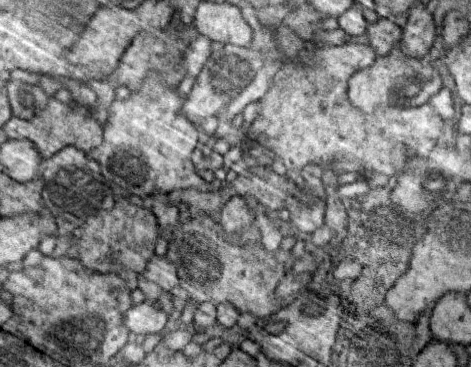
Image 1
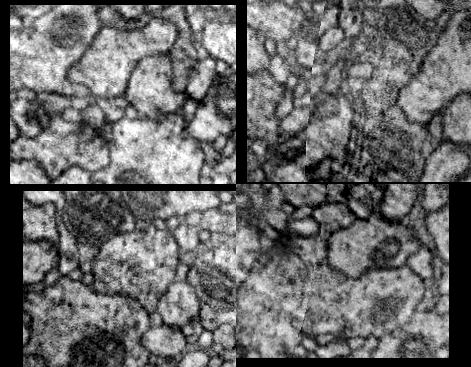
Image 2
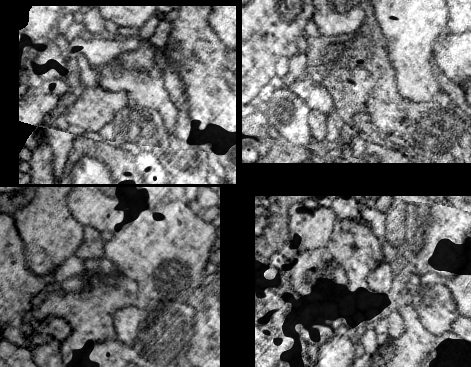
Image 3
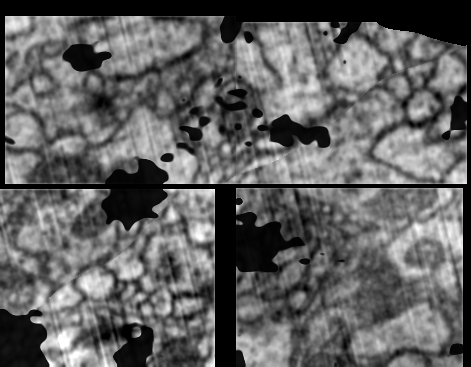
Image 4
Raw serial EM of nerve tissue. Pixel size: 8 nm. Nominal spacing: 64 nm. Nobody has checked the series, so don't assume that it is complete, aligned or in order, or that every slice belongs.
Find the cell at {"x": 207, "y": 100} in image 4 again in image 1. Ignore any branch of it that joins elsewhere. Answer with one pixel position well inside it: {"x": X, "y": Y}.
{"x": 198, "y": 53}

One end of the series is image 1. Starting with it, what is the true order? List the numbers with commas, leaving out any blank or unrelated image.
1, 2, 3, 4

